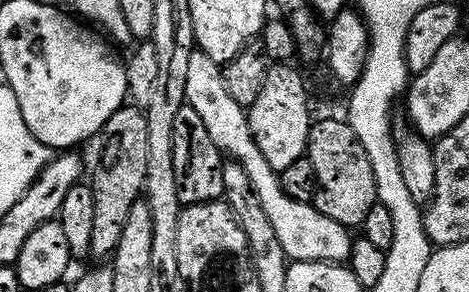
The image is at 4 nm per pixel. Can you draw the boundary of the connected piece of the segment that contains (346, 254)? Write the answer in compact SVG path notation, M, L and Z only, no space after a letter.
M198 48L189 56L185 96L186 105L192 106L201 115L213 144L217 144L228 159L245 168L249 182L253 184L253 192L257 192L257 200L261 200L261 208L265 208L265 216L269 216L269 221L273 223L277 240L281 240L281 248L285 248L288 259L296 262L346 263L351 256L352 231L337 224L337 220L329 220L329 216L321 216L311 202L293 200L284 192L280 175L267 163L265 156L261 156L261 148L257 148L257 140L253 140L246 109L237 104L237 100L233 100L225 89L220 63L209 60L207 53Z

